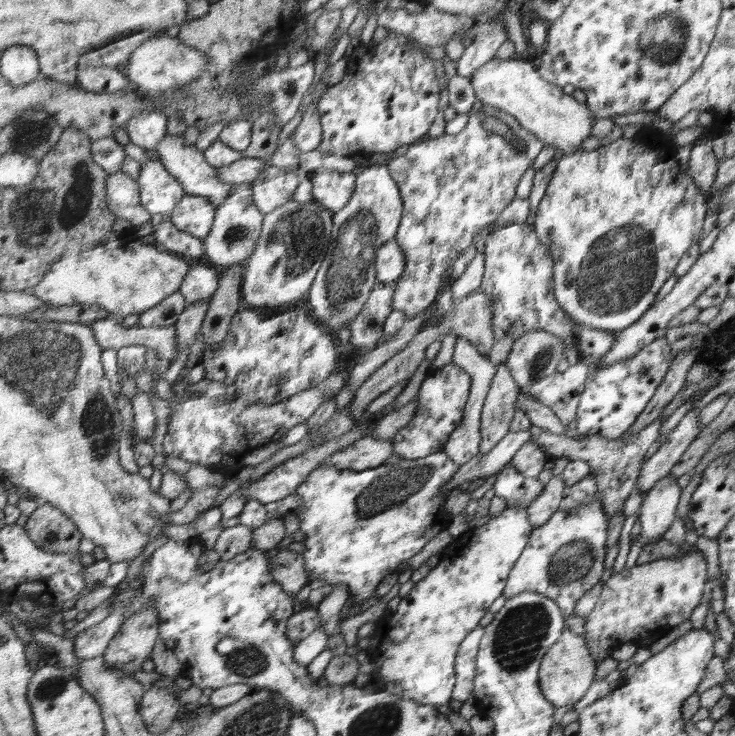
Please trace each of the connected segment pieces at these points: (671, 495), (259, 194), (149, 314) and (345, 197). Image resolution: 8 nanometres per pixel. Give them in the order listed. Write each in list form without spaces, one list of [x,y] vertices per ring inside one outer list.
[[[667,474],[644,494],[639,509],[639,521],[642,527],[640,536],[649,542],[661,540],[664,533],[675,523],[675,513],[682,488],[675,476]]]
[[[264,164],[264,171],[252,184],[255,204],[267,215],[276,208],[291,201],[299,185],[297,172],[286,172],[271,164]]]
[[[182,292],[169,296],[164,303],[141,314],[140,325],[143,327],[170,326],[176,324],[181,314],[188,309],[186,296]]]
[[[328,170],[319,174],[311,174],[312,194],[314,200],[322,203],[331,211],[342,211],[351,196],[355,194],[358,176],[353,173],[340,174],[336,170]]]

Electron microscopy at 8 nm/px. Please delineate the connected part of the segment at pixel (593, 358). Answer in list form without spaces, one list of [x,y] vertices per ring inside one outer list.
[[[582,325],[577,328],[579,358],[590,370],[595,370],[616,341],[614,331],[601,331]]]

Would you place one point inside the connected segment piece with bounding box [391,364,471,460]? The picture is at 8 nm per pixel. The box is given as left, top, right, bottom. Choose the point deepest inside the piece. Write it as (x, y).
(442, 398)

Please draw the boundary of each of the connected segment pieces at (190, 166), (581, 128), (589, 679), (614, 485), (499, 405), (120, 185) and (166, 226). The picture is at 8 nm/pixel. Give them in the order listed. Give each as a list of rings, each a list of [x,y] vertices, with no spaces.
[[[169,134],[156,148],[168,172],[180,179],[187,194],[206,196],[214,208],[231,194],[232,184],[219,178],[218,170],[202,158],[195,145],[186,145],[182,134]]]
[[[496,58],[470,78],[475,100],[479,99],[483,104],[490,104],[515,116],[526,130],[543,141],[543,146],[553,146],[569,155],[577,150],[594,130],[594,116],[587,104],[580,104],[572,95],[564,94],[562,88],[544,80],[537,64],[528,59]]]
[[[570,630],[562,631],[561,635],[555,646],[542,658],[538,679],[544,698],[548,695],[548,700],[557,707],[578,702],[594,682],[598,666],[598,662],[592,658],[586,638]]]
[[[658,417],[655,422],[643,428],[638,434],[633,434],[629,438],[609,439],[600,434],[586,435],[584,439],[574,439],[560,434],[554,434],[543,431],[532,435],[529,440],[536,446],[539,446],[549,457],[553,459],[559,456],[569,456],[571,460],[584,460],[589,464],[592,472],[594,472],[597,484],[597,490],[602,494],[602,500],[605,512],[607,512],[608,520],[614,517],[616,513],[620,513],[624,504],[629,502],[632,497],[633,488],[639,475],[641,462],[648,450],[649,446],[660,435],[660,427],[662,426],[662,417]]]
[[[505,363],[499,364],[481,410],[480,454],[494,448],[508,434],[517,411],[515,402],[519,389]]]
[[[123,171],[108,175],[108,200],[115,214],[133,222],[136,228],[144,226],[148,220],[152,220],[152,213],[143,205],[141,184]]]
[[[167,218],[161,225],[157,225],[154,235],[156,242],[164,244],[169,251],[182,254],[195,262],[204,254],[203,241],[188,234],[188,231],[179,229],[171,219]]]

